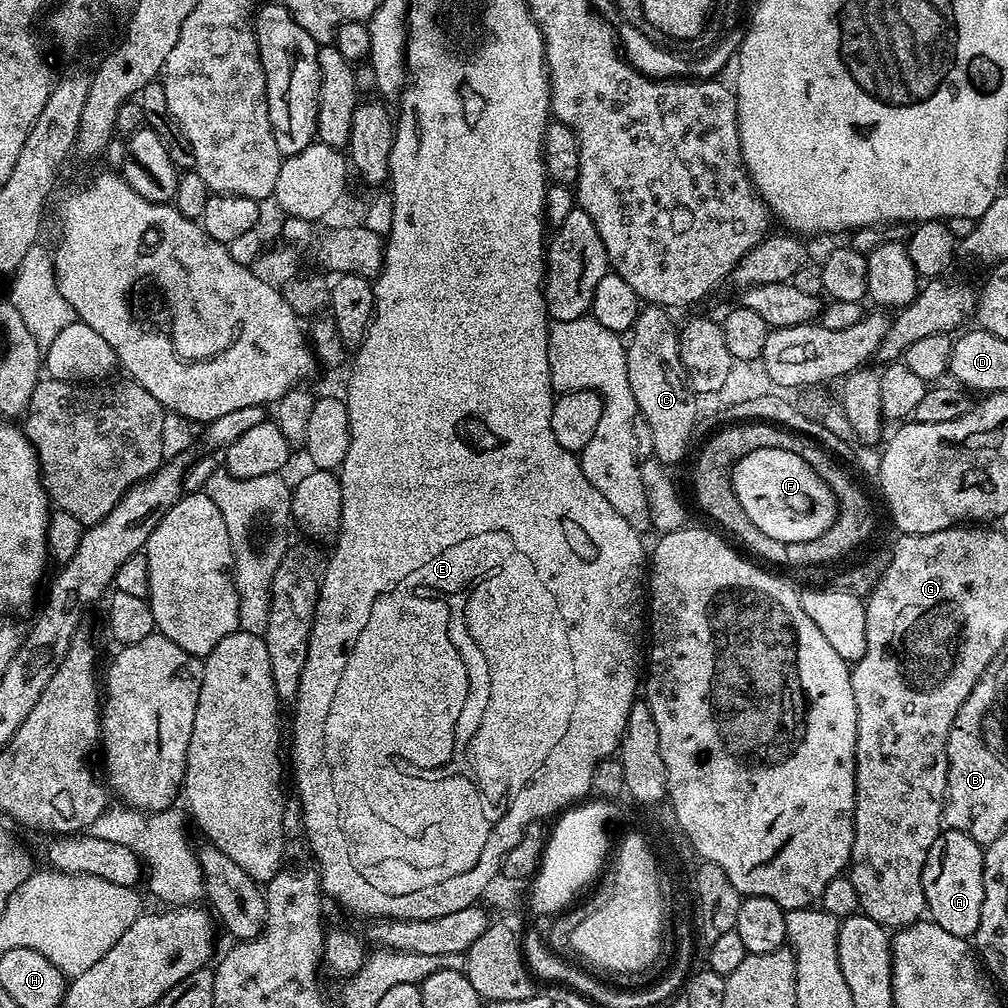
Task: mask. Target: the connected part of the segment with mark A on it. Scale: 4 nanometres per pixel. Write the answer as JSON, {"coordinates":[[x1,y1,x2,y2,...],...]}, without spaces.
{"coordinates":[[941,831,934,846,930,846,926,854,926,866,922,870,922,890,927,915,935,924,942,926,942,930,955,936,975,937,978,922,982,922,982,898,984,897,984,848,982,845,961,832]]}

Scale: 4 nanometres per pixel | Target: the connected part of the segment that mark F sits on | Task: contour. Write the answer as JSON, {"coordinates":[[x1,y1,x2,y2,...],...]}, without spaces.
{"coordinates":[[754,450,733,465,731,478,734,494,750,522,784,545,810,542,830,530,835,521,836,500,830,486,790,450]]}

